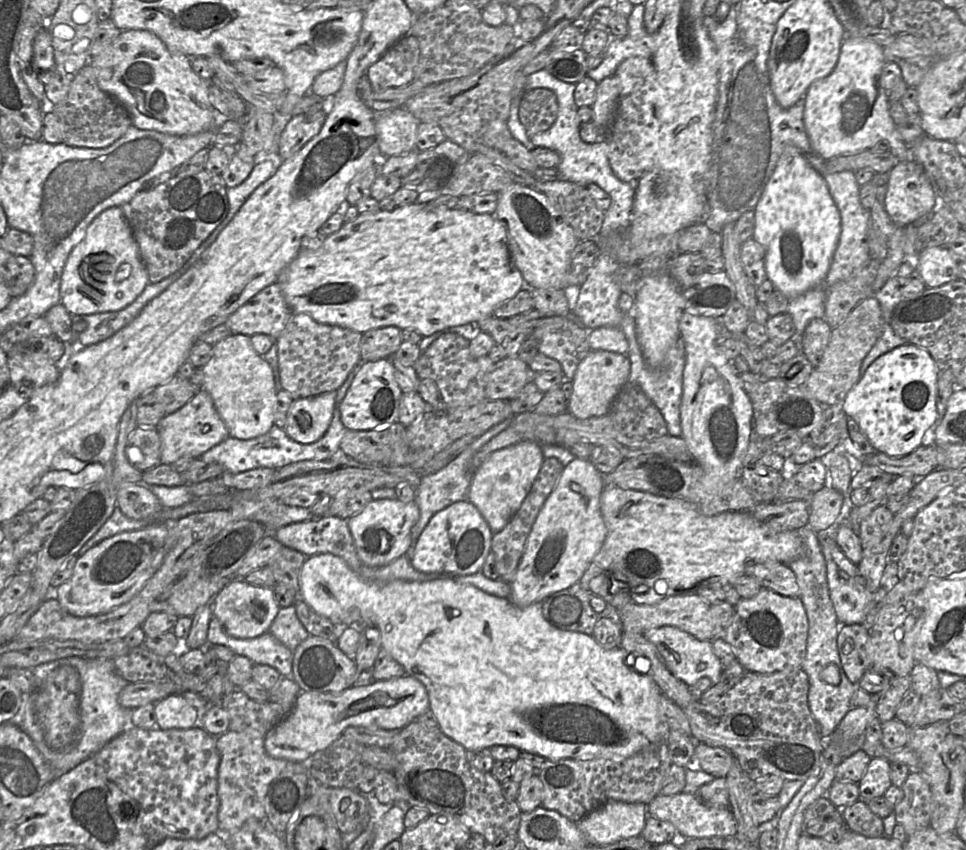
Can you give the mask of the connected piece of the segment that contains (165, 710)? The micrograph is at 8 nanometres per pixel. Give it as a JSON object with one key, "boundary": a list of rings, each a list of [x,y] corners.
{"boundary":[[[172,694],[155,703],[157,728],[189,729],[200,726],[201,714],[181,694]]]}

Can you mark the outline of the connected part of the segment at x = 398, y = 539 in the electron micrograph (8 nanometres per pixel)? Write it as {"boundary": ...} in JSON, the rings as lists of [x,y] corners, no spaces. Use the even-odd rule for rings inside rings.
{"boundary":[[[373,499],[362,511],[347,520],[360,560],[367,566],[381,567],[405,555],[411,545],[412,528],[419,516],[419,506],[416,500],[405,503],[399,499]]]}

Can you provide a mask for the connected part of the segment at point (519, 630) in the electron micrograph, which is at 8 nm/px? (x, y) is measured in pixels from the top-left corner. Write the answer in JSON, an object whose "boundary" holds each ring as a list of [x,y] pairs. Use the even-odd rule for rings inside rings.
{"boundary":[[[322,553],[305,559],[300,573],[299,597],[315,612],[329,618],[339,628],[348,626],[375,626],[381,633],[381,648],[385,649],[410,675],[424,684],[429,696],[429,709],[437,719],[438,728],[462,745],[466,750],[486,749],[495,745],[514,746],[521,752],[542,756],[546,760],[560,759],[597,759],[622,760],[629,758],[651,744],[664,740],[668,742],[671,730],[658,713],[662,692],[656,682],[648,675],[642,675],[632,668],[632,656],[623,648],[604,649],[592,635],[567,631],[554,627],[543,616],[542,603],[518,607],[509,598],[491,595],[479,588],[460,584],[452,579],[429,581],[393,580],[389,582],[367,581],[360,578],[340,557]]]}

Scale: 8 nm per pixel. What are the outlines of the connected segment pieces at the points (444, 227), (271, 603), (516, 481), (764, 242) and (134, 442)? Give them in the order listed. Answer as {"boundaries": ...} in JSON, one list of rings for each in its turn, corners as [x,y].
{"boundaries":[[[[414,203],[396,206],[391,211],[362,213],[355,220],[345,222],[335,233],[326,236],[322,246],[316,250],[300,250],[294,260],[281,272],[279,283],[284,298],[294,314],[307,313],[315,321],[337,325],[360,333],[371,329],[396,326],[401,330],[411,328],[423,337],[451,326],[477,323],[492,316],[497,306],[513,298],[524,286],[525,280],[514,264],[505,225],[494,214],[476,214],[462,209],[432,206],[430,203]]],[[[232,578],[209,604],[213,617],[218,619],[224,630],[235,638],[253,638],[264,634],[270,629],[280,609],[273,588],[255,586],[238,578]]],[[[521,441],[492,452],[475,470],[466,499],[476,506],[493,533],[501,531],[518,511],[544,461],[540,444]]],[[[786,146],[754,208],[752,238],[765,249],[767,278],[789,299],[823,283],[836,250],[841,217],[823,176],[794,146]]],[[[137,426],[127,443],[134,467],[146,471],[161,463],[161,438],[156,426]]]]}

